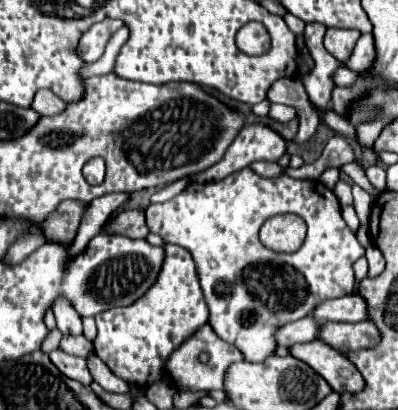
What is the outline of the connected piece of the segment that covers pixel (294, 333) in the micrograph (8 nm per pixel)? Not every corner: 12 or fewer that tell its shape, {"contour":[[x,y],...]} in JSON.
{"contour":[[311,316],[277,328],[275,355],[283,347],[311,342],[319,336],[319,322]]}

